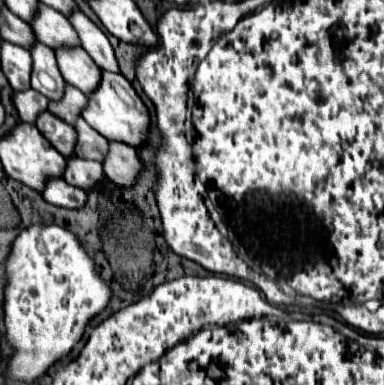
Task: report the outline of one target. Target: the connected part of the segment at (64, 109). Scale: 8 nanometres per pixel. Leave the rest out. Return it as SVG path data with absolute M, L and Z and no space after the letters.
M67 84L65 86L65 94L61 100L51 100L49 102L49 112L55 112L55 116L59 116L61 120L65 120L67 124L75 124L75 118L81 114L81 108L87 104L87 96L83 92L79 92L75 86Z

